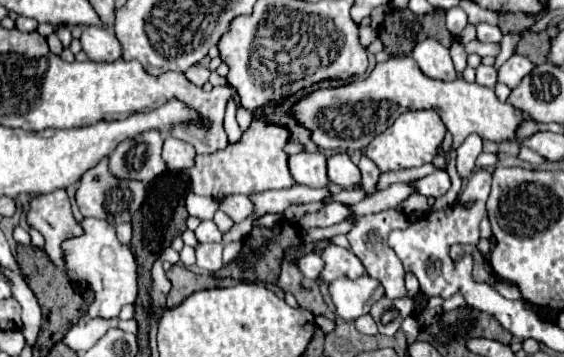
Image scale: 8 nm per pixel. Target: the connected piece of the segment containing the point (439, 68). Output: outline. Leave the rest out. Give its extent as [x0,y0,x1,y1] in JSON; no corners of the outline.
[412,39,456,81]

